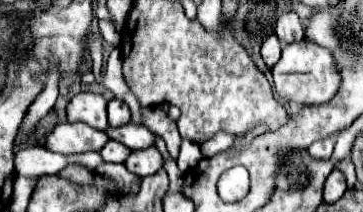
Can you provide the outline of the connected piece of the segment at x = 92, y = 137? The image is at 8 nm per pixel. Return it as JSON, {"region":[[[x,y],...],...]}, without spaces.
{"region":[[[61,122],[49,134],[45,148],[59,154],[83,154],[89,150],[99,152],[109,142],[105,132],[99,132],[83,122]]]}

